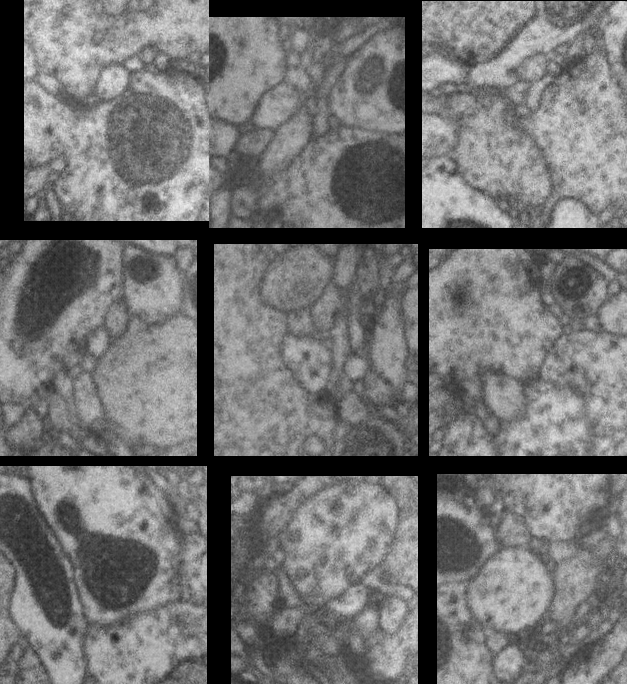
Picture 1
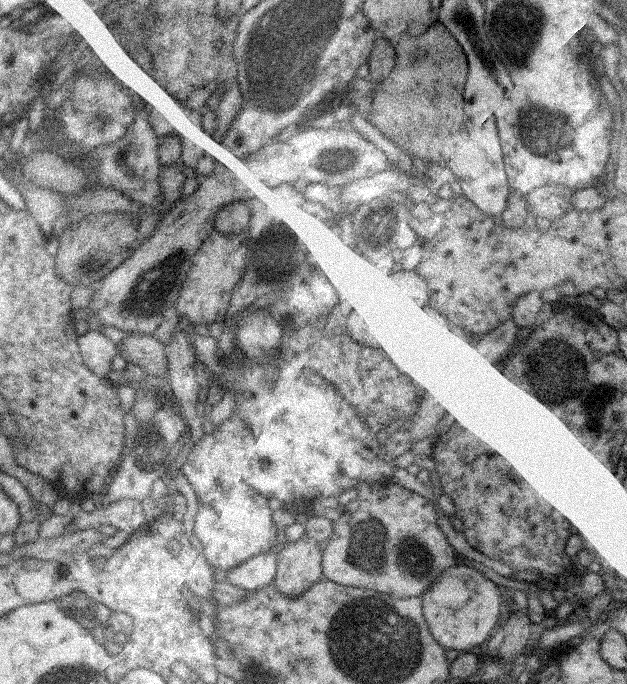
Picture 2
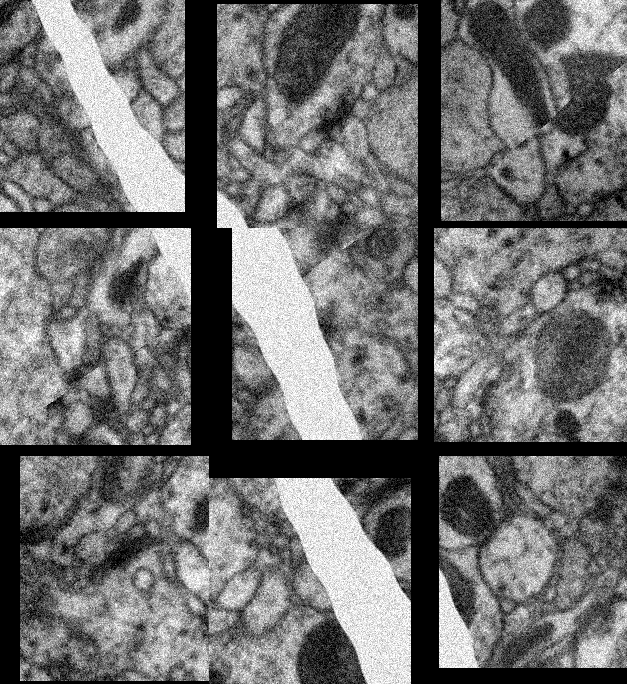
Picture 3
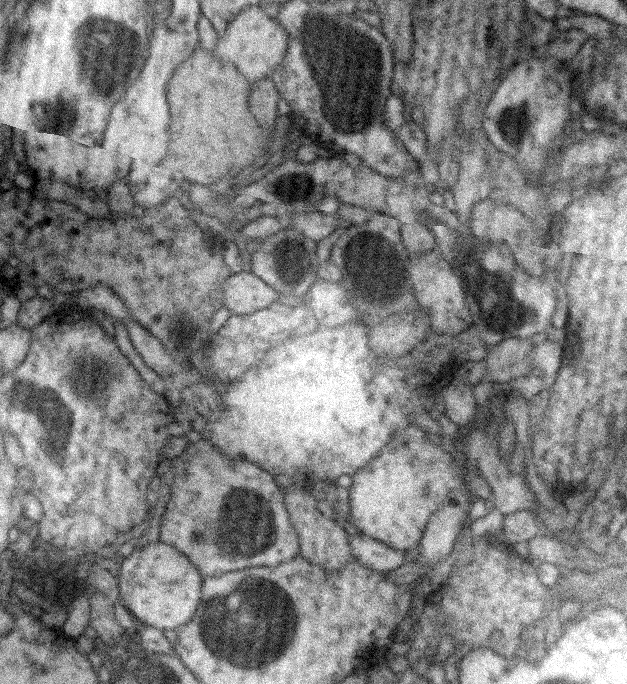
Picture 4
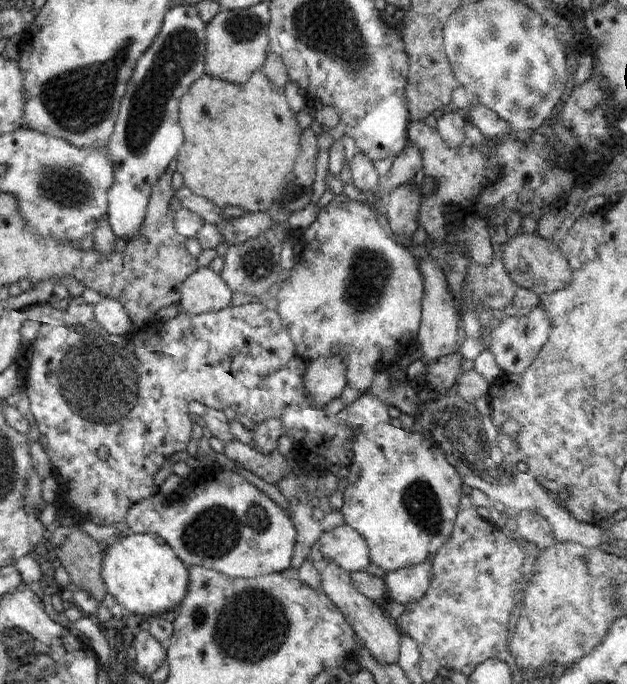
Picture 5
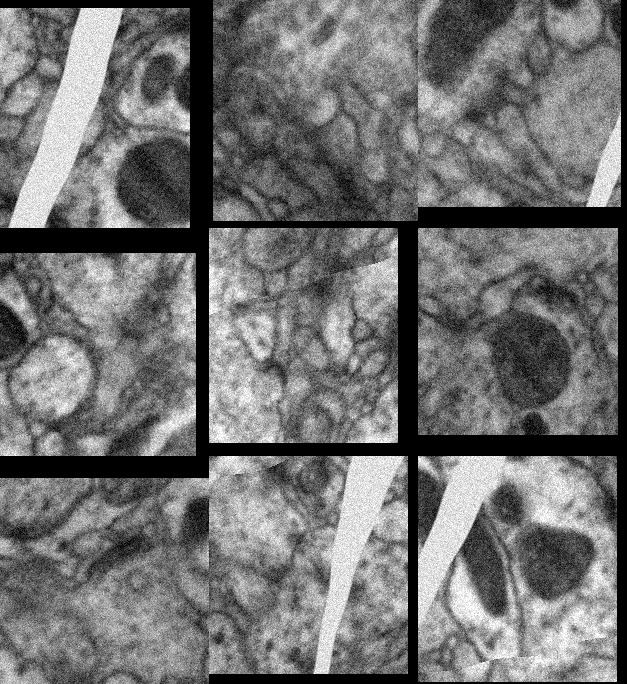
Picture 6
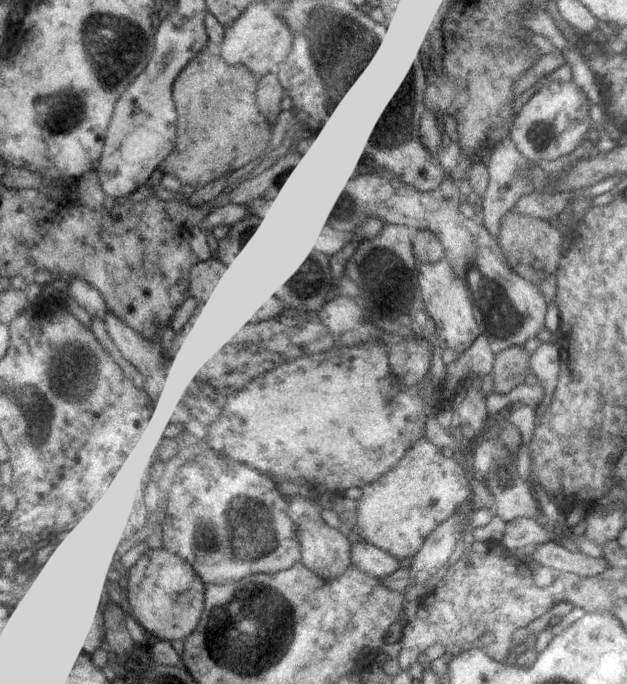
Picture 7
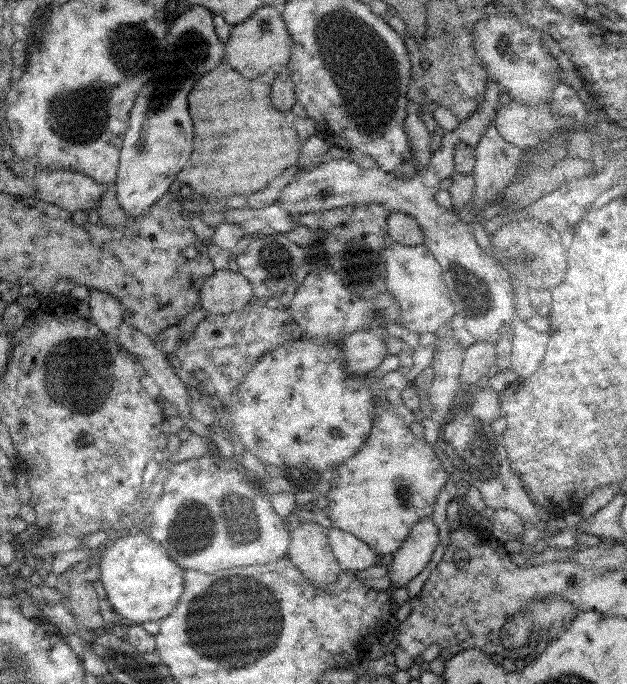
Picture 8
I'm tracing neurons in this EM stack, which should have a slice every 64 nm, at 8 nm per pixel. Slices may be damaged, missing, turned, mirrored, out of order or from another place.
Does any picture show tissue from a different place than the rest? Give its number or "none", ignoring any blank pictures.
none

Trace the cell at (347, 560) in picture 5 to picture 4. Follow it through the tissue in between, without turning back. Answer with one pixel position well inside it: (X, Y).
(386, 558)

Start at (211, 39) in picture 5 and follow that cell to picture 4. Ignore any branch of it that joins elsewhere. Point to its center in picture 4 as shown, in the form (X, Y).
(255, 44)

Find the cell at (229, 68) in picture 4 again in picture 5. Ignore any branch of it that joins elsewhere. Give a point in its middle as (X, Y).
(242, 140)

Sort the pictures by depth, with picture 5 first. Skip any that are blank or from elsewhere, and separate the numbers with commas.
5, 1, 6, 3, 8, 2, 7, 4

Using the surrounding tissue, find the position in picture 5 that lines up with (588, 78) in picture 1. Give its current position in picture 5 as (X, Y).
(473, 537)

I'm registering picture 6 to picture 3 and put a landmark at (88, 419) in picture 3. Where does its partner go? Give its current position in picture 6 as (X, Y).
(307, 389)

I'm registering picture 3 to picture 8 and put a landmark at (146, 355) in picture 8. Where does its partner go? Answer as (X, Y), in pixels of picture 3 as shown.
(506, 337)

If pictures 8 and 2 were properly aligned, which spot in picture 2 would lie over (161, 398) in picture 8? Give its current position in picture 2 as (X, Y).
(431, 436)

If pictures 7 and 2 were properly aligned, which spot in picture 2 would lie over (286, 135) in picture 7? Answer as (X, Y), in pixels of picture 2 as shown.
(359, 106)

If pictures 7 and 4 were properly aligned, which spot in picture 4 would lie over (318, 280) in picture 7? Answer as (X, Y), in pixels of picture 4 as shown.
(305, 266)

